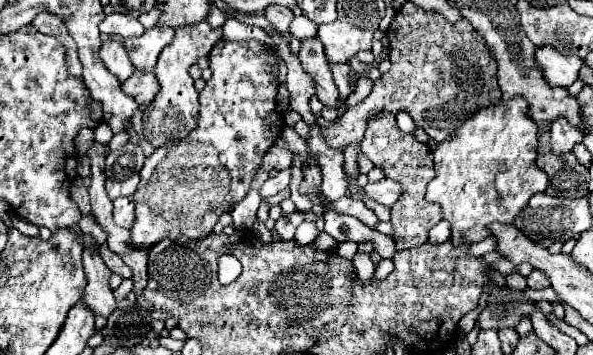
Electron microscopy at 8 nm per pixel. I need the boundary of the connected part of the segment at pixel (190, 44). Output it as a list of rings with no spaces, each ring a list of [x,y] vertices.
[[[201,20],[191,26],[179,26],[175,28],[173,42],[161,50],[155,76],[161,84],[161,94],[157,94],[155,102],[149,104],[149,108],[143,108],[143,134],[153,144],[153,148],[163,146],[165,142],[175,142],[185,138],[197,126],[197,114],[199,114],[199,94],[195,90],[193,78],[189,76],[189,68],[201,58],[207,56],[215,42],[223,38],[223,26],[211,28],[207,20]]]

